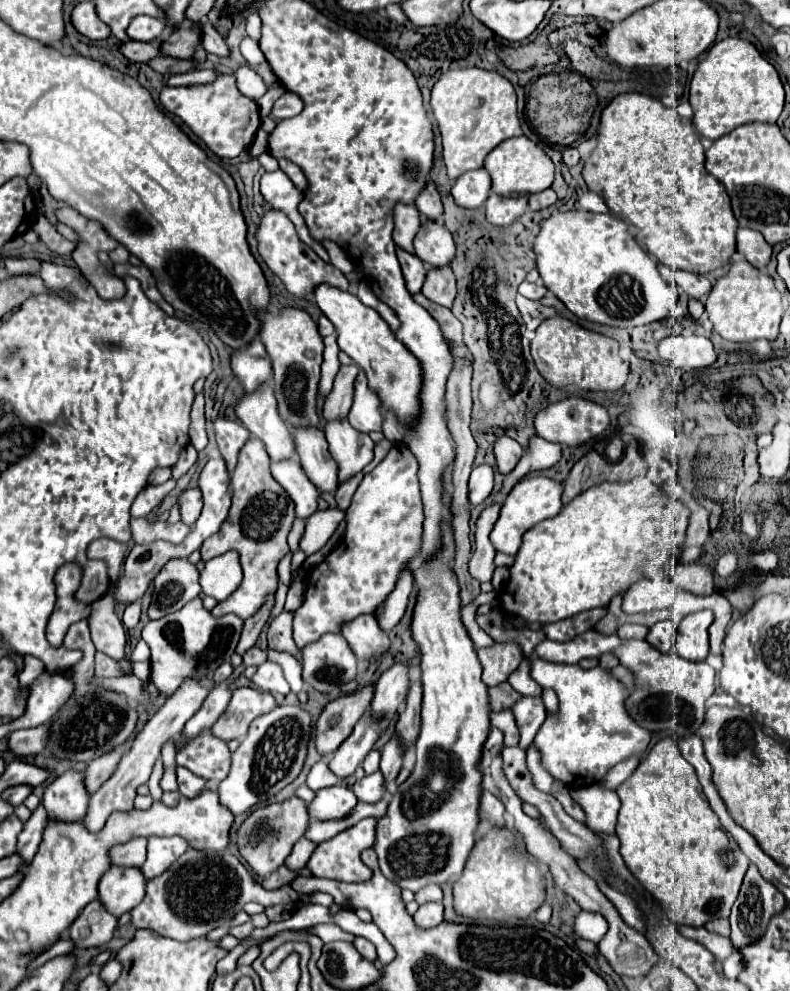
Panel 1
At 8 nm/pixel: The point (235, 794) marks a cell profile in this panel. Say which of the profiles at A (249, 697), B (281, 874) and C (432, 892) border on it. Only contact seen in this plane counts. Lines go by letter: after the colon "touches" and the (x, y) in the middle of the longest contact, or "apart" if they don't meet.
A: touches (256, 718)
B: apart
C: apart

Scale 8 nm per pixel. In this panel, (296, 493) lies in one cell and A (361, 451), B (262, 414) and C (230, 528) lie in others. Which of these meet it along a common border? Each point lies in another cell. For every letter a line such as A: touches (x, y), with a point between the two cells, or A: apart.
A: apart
B: touches (283, 459)
C: touches (283, 488)

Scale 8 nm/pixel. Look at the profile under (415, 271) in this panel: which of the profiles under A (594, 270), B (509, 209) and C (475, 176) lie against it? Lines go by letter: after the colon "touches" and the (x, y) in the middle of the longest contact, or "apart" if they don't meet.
A: apart
B: apart
C: apart

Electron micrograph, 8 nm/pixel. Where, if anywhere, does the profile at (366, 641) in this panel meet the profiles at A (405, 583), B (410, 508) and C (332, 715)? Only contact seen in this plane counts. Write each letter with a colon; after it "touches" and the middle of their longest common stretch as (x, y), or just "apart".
A: touches (379, 625)
B: touches (354, 618)
C: apart

